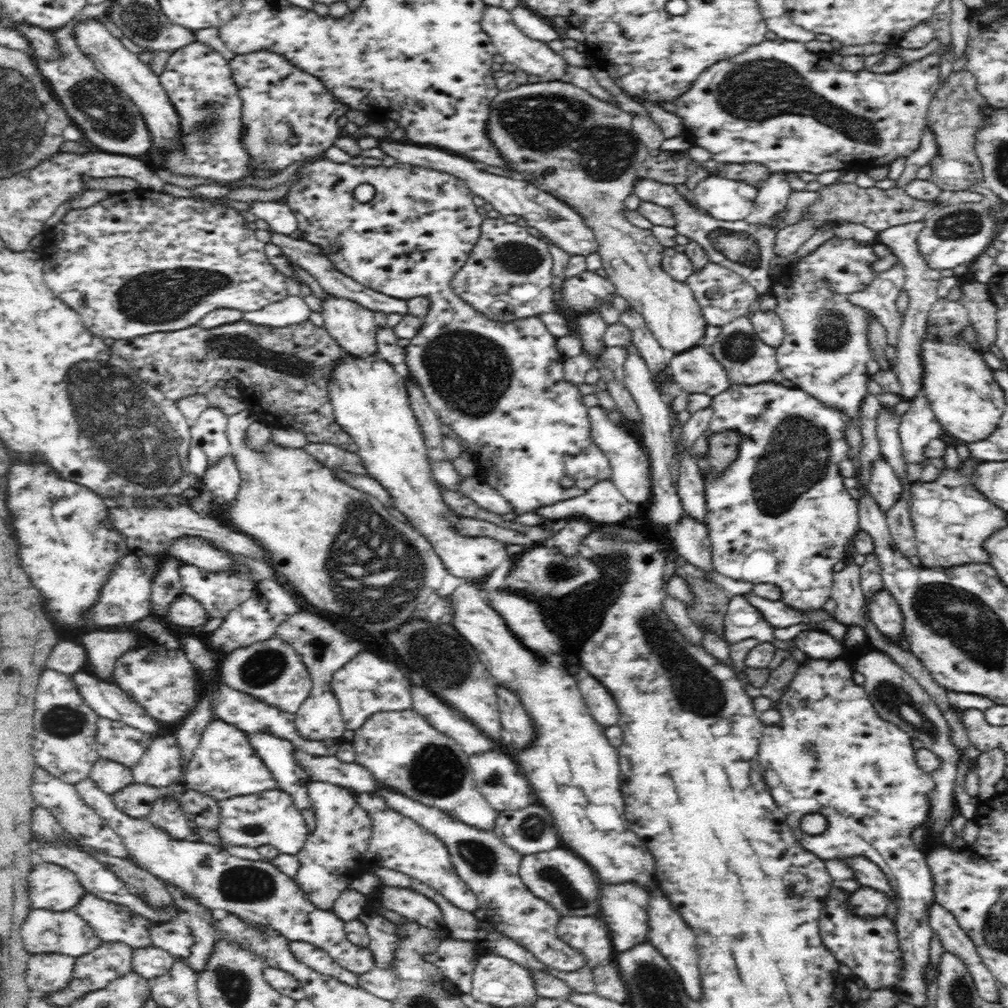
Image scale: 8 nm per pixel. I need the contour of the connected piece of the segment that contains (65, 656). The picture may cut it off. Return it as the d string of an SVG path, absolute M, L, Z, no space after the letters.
M58 642L48 656L46 668L61 672L65 675L74 675L85 670L87 654L86 649L72 642Z

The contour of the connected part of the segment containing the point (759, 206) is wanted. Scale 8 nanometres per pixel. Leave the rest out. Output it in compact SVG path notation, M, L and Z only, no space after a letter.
M784 171L771 173L763 182L757 191L752 210L745 218L747 222L773 228L772 222L786 208L786 202L793 191L786 179L787 173Z

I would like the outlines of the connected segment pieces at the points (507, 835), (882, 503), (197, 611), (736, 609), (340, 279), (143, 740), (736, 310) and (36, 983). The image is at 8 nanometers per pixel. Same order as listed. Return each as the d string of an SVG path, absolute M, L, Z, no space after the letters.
M542 806L499 811L494 833L521 855L558 848L554 819Z
M882 456L876 462L872 462L867 492L876 499L878 507L883 512L888 512L890 508L893 508L894 503L901 497L902 490L904 487L898 481L897 474Z
M182 594L172 604L166 620L172 624L183 628L196 628L204 626L208 622L209 616L206 609L192 596Z
M734 595L727 604L726 616L723 617L724 636L728 644L756 638L760 643L770 642L775 648L789 652L794 659L803 663L808 656L796 649L793 639L782 641L774 638L774 627L766 621L762 613L748 603L744 595Z
M271 229L268 231L271 233L271 242L282 249L282 253L287 256L289 262L291 264L298 265L300 268L303 268L306 272L309 272L314 276L326 293L338 298L354 301L360 304L360 306L366 307L368 310L374 312L385 312L387 315L398 312L398 314L408 315L408 305L406 304L407 299L388 296L384 293L378 292L377 290L365 287L363 284L356 282L349 276L343 275L342 272L338 271L338 269L334 267L334 264L330 262L330 259L328 259L326 255L322 255L318 246L314 246L314 244L304 239L296 241L291 236L276 234L275 232L271 232Z
M99 717L97 751L100 757L132 767L144 756L146 748L156 738L117 720Z
M708 262L700 272L692 272L686 283L692 289L696 301L702 309L704 320L710 326L721 326L748 313L750 304L759 296L759 291L750 286L737 272L720 264Z
M55 953L30 955L27 961L26 982L30 990L56 993L66 989L72 980L77 958Z

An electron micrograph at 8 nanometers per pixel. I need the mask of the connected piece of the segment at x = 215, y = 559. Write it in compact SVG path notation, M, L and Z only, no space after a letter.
M200 538L176 540L166 548L165 555L176 558L184 565L194 565L213 573L231 569L234 562L230 554L216 550L210 542Z

